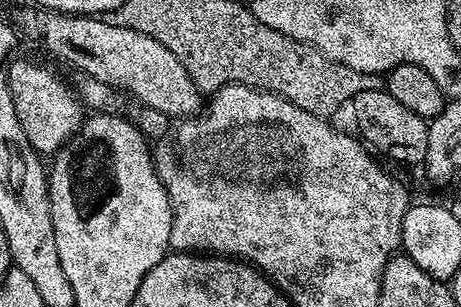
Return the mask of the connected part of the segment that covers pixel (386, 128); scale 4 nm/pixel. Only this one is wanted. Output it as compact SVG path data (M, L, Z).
M364 90L354 96L348 108L349 111L354 111L354 124L358 127L357 135L379 157L387 156L398 164L421 165L425 161L428 154L429 123L420 118L420 114L412 114L412 110L406 109L401 102L396 102L392 94L384 90Z

